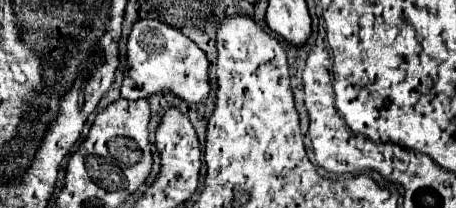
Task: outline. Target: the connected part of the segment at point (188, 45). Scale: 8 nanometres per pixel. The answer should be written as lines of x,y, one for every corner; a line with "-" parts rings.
143,18
133,24
127,38
127,70
123,74
121,98
139,100
161,90
171,90
187,104
201,104
211,90
207,68
209,62
193,40
155,18

